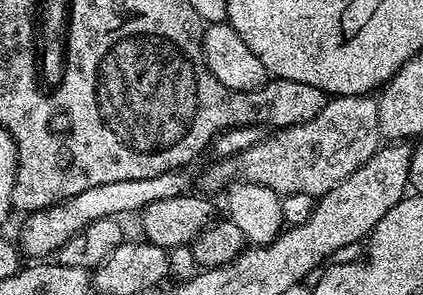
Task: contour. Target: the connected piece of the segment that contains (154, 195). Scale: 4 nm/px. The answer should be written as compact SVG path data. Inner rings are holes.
M185 169L168 171L166 174L155 175L154 178L120 179L118 182L108 182L105 185L88 187L81 194L68 197L48 208L35 209L22 224L16 244L23 255L30 258L46 258L50 253L57 253L80 229L89 222L101 220L102 217L122 216L124 212L137 213L150 202L161 201L162 198L172 198L183 195L189 188L190 172Z

